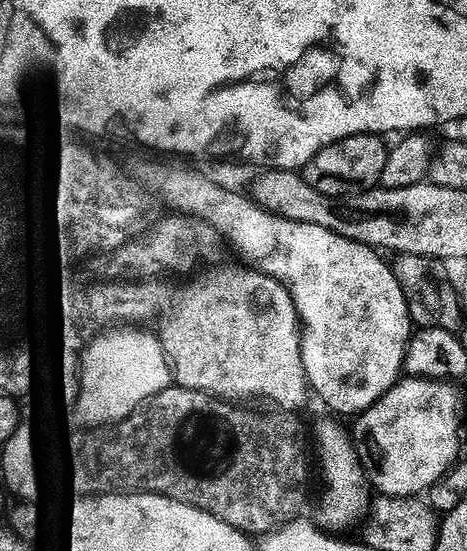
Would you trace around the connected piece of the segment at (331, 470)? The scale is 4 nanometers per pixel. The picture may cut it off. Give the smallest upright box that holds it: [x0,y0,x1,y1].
[313,420,373,534]

